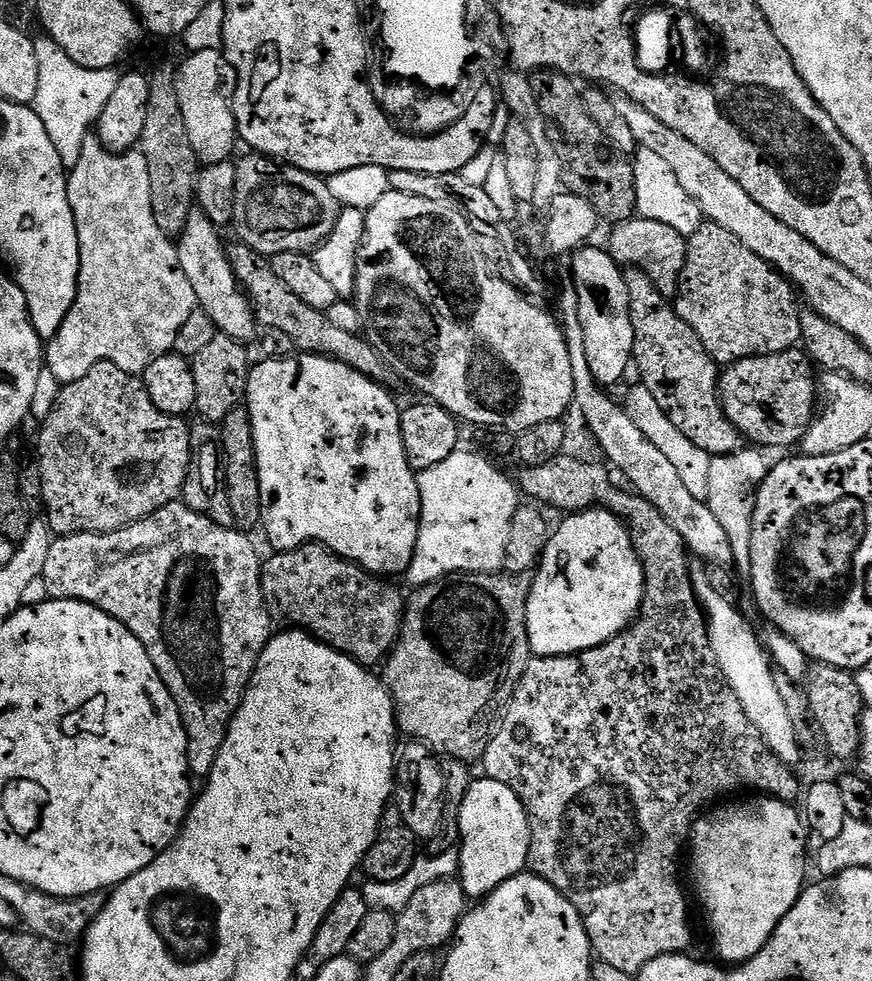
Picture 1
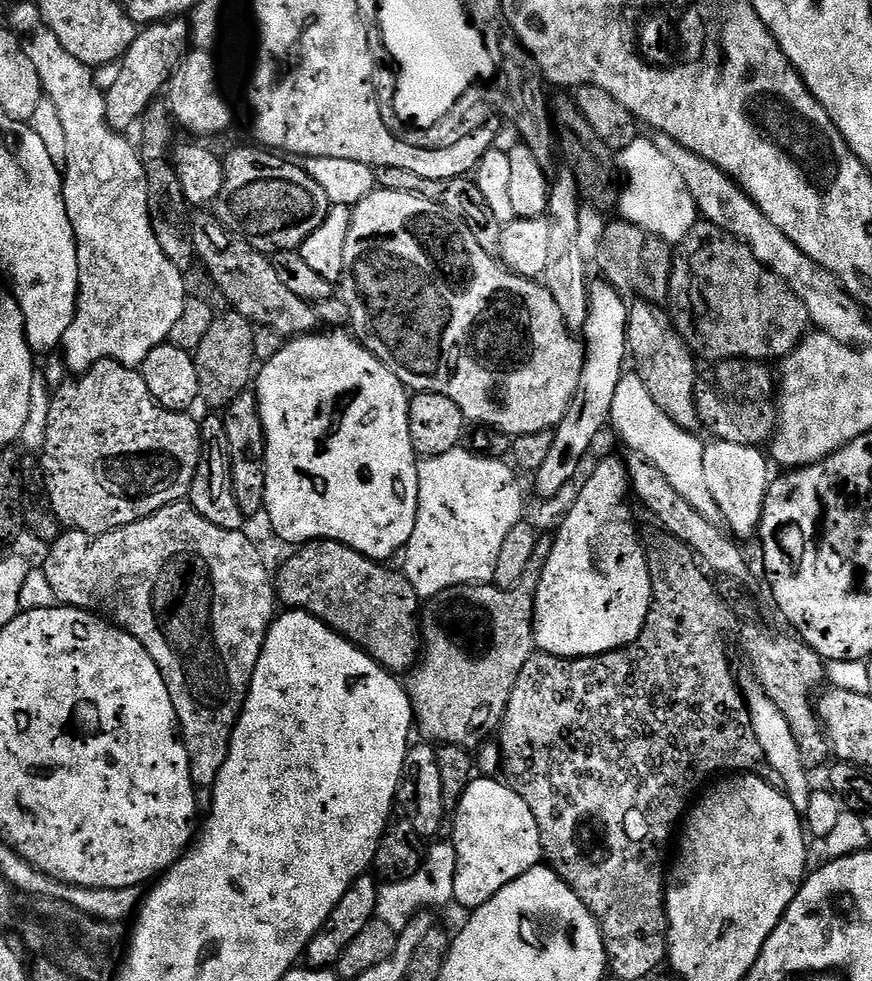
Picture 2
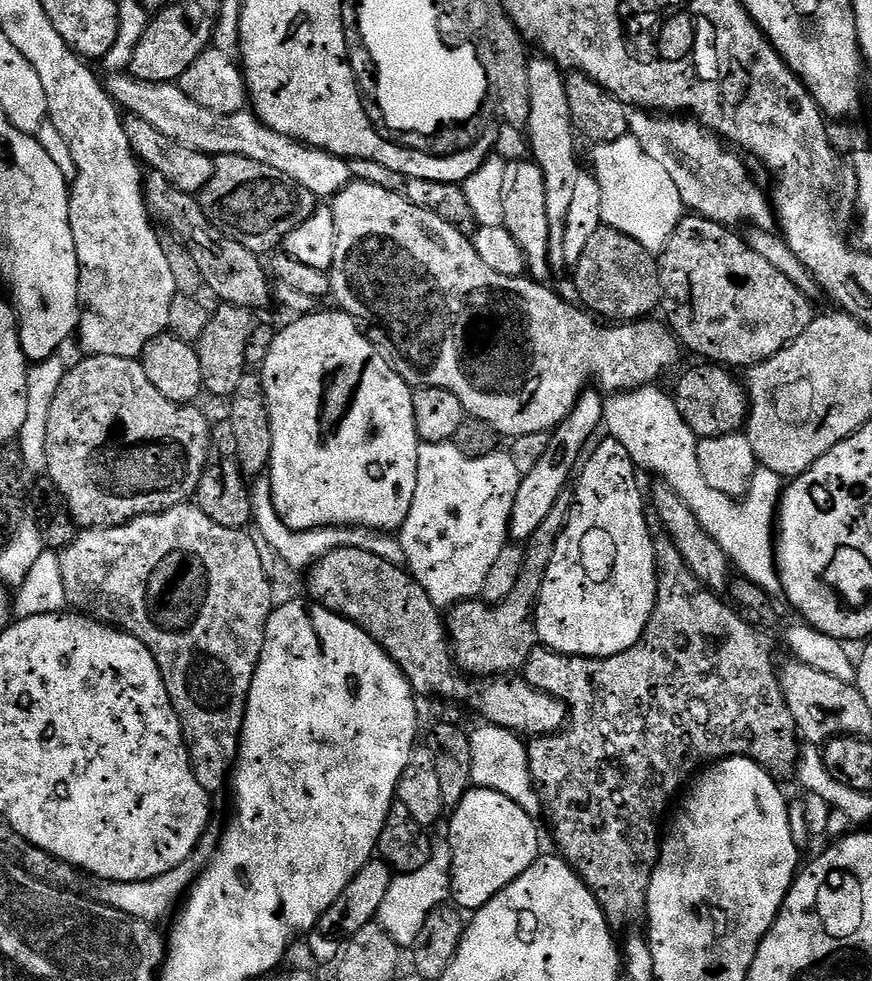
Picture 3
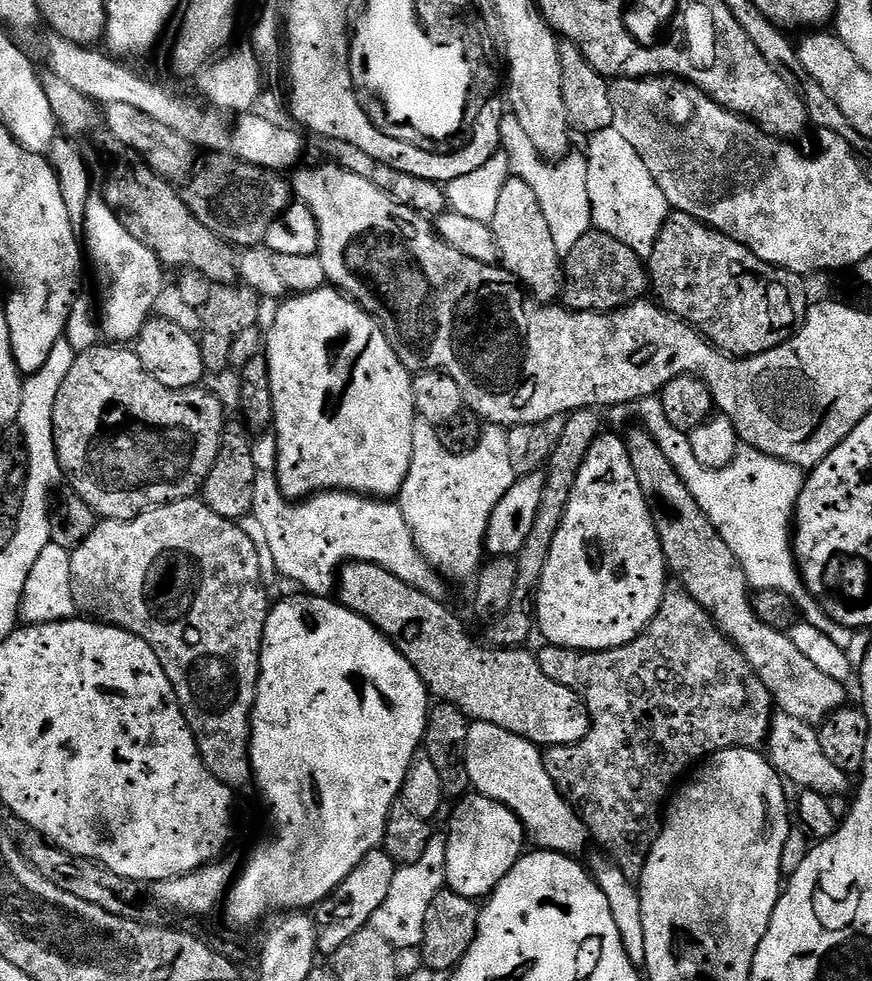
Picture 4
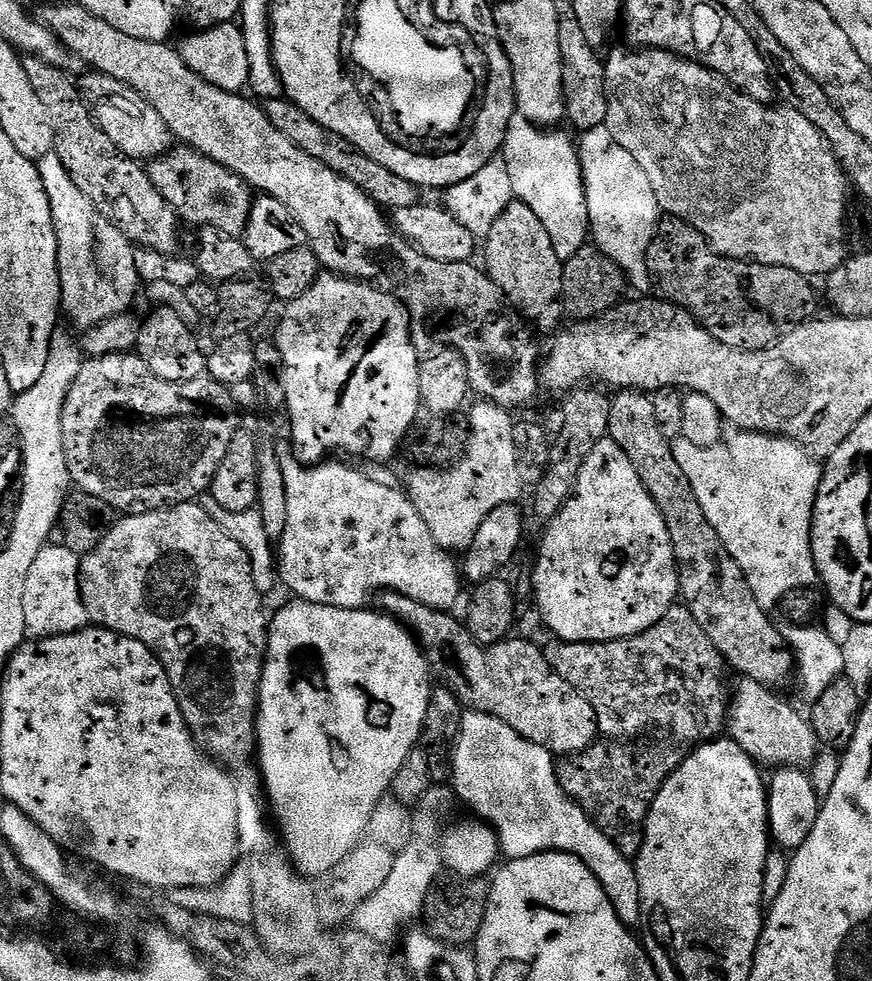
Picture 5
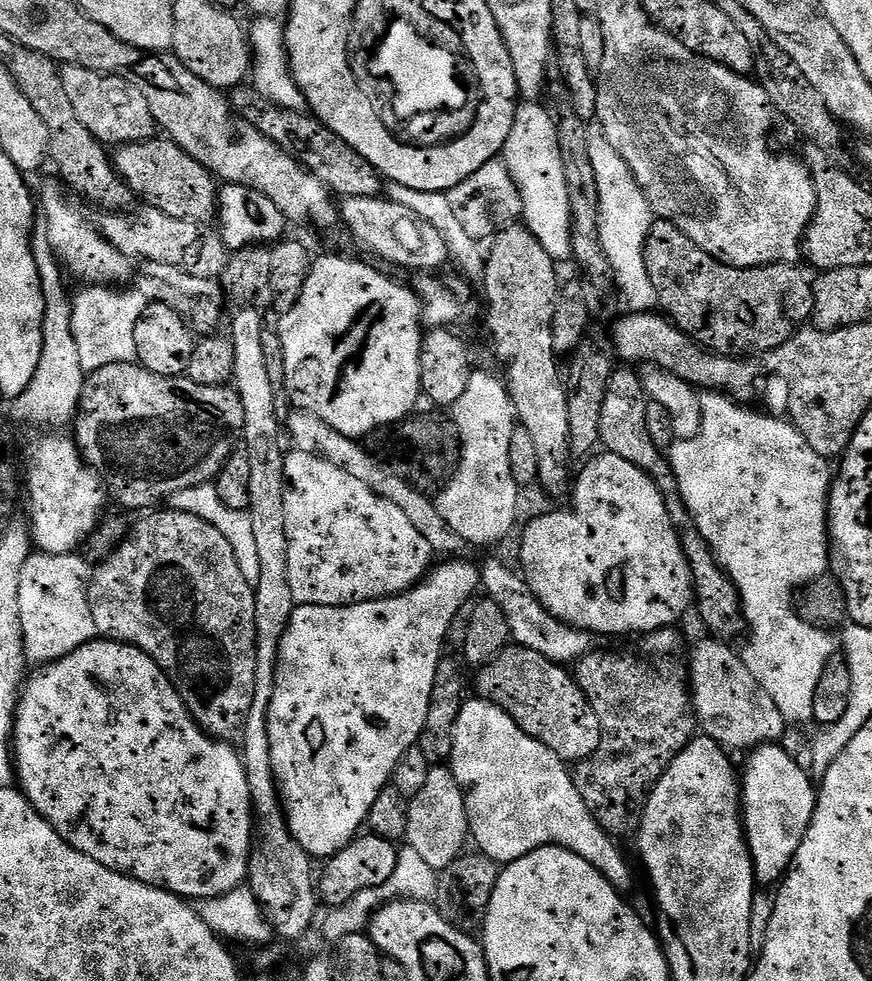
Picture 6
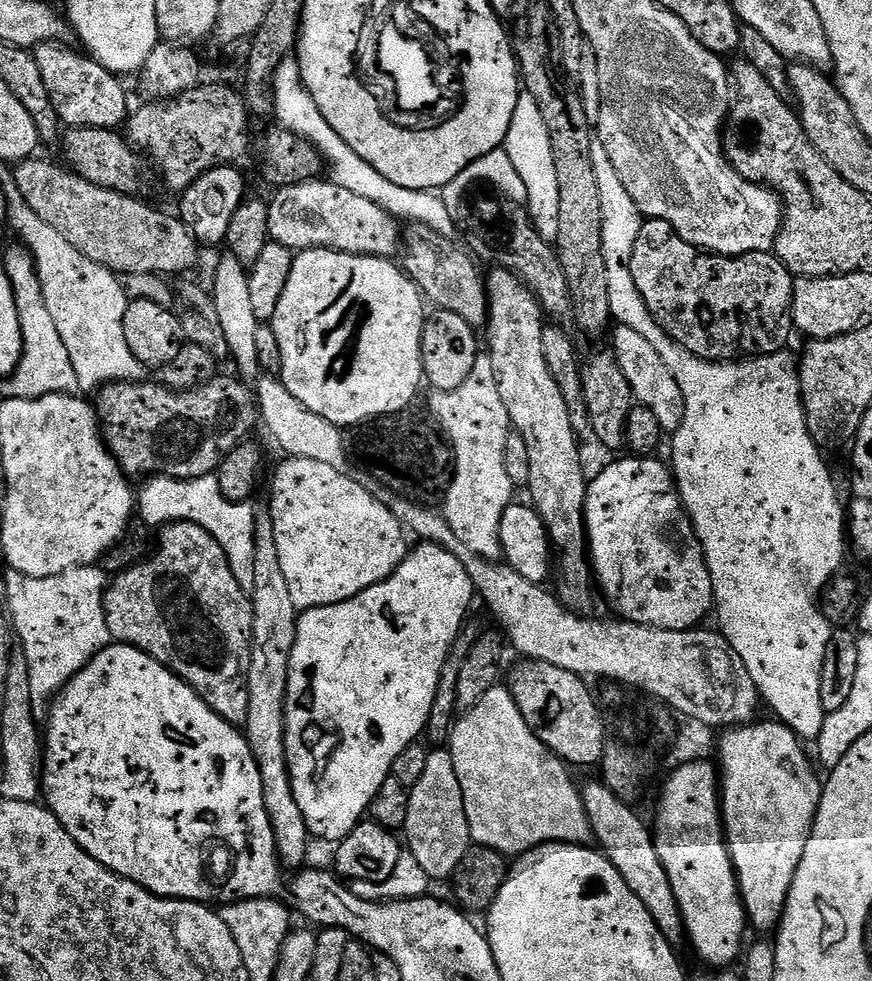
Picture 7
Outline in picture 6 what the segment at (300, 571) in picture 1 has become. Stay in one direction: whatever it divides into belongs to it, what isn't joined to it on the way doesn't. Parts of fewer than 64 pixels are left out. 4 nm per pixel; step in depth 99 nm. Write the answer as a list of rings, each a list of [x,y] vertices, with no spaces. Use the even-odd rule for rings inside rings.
[[[509,646],[479,669],[475,695],[494,706],[506,710],[520,729],[542,746],[558,754],[565,762],[579,762],[590,758],[602,742],[602,726],[594,706],[582,694],[575,675],[565,665],[556,664],[534,650]]]

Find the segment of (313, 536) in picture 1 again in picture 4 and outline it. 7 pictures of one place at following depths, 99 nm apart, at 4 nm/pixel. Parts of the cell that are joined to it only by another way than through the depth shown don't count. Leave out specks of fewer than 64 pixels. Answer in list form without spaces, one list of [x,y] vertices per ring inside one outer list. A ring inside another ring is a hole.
[[[326,286],[317,292],[305,296],[293,295],[279,305],[276,317],[272,320],[272,333],[266,336],[266,355],[270,366],[270,386],[274,394],[274,443],[276,445],[276,477],[280,483],[282,494],[293,502],[299,502],[313,494],[325,490],[343,490],[354,492],[357,496],[369,498],[392,498],[399,493],[406,482],[406,474],[410,474],[410,458],[414,450],[414,426],[418,419],[414,406],[414,390],[412,389],[413,373],[402,366],[398,354],[394,354],[394,346],[386,338],[382,326],[366,310],[362,310],[343,292]]]

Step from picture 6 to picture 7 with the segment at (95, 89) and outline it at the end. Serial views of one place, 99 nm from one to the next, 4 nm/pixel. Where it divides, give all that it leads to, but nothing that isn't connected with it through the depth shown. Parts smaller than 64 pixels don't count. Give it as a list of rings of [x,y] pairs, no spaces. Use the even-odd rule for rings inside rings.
[[[60,42],[41,44],[39,48],[35,49],[34,55],[38,62],[38,74],[42,74],[42,86],[46,86],[46,94],[54,106],[61,125],[68,128],[110,128],[116,130],[127,121],[130,115],[128,96],[124,93],[123,86],[120,85],[121,77],[117,73],[107,72],[91,56],[87,54],[79,56],[78,53],[71,52],[68,46]]]

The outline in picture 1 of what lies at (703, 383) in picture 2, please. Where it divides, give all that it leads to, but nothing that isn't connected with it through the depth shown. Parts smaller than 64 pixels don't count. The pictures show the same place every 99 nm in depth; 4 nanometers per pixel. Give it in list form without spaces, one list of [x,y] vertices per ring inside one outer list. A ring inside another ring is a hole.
[[[799,347],[778,354],[751,356],[727,365],[718,376],[718,399],[728,421],[749,445],[760,450],[792,448],[799,445],[818,411],[818,372]]]

